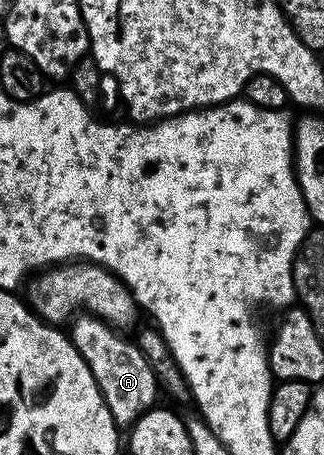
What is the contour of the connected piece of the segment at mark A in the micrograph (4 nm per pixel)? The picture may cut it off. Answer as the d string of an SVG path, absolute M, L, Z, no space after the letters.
M85 311L80 315L72 318L67 336L79 355L83 355L87 367L91 367L91 375L95 375L95 383L111 411L113 422L118 427L132 427L158 404L159 384L151 363L145 358L136 340L128 341L124 332L114 329L109 322L98 319L92 312Z

